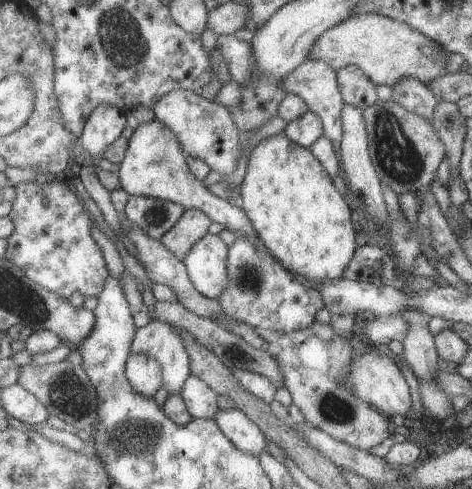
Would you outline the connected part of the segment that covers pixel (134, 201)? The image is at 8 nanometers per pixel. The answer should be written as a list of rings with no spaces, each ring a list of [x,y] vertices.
[[[130,196],[125,209],[128,218],[157,240],[163,239],[186,211],[179,203],[146,196]]]

